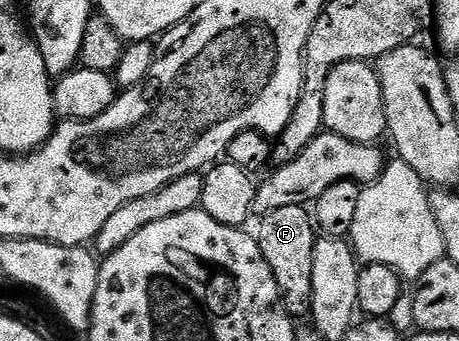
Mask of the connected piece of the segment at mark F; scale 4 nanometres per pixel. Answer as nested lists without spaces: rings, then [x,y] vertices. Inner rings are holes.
[[[303,205],[279,207],[256,223],[258,224],[257,229],[255,228],[257,246],[267,267],[271,267],[271,275],[275,275],[281,306],[294,319],[308,318],[312,311],[312,263],[315,258],[315,245],[319,238],[314,214]]]

